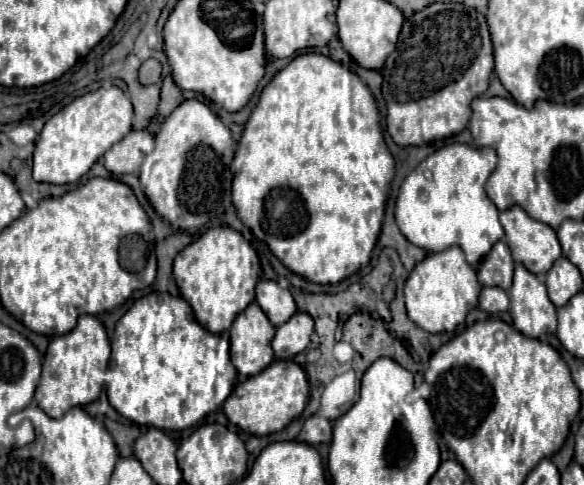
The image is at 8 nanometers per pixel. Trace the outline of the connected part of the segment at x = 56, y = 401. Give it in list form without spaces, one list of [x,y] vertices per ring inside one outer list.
[[[81,315],[73,331],[51,339],[42,363],[41,381],[35,391],[37,405],[53,419],[63,417],[71,407],[93,403],[105,385],[105,372],[111,357],[110,338],[103,323],[93,315]]]

